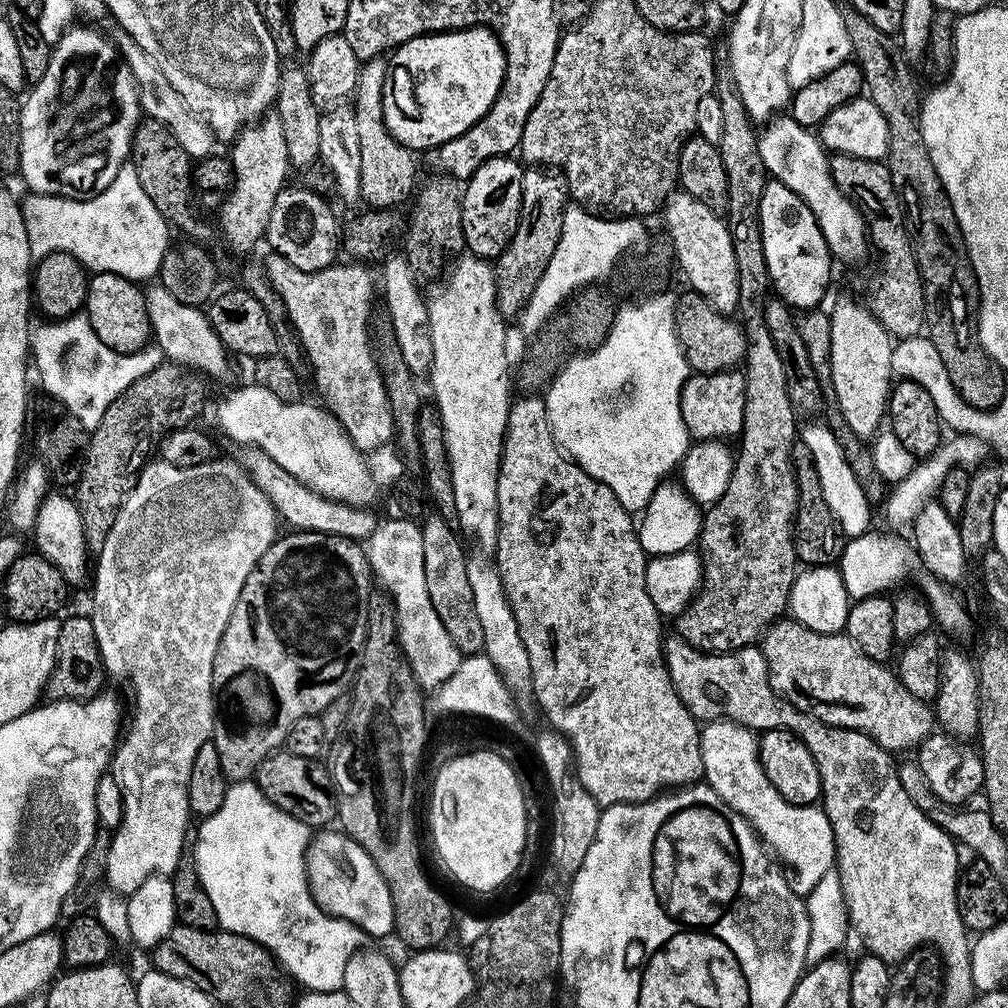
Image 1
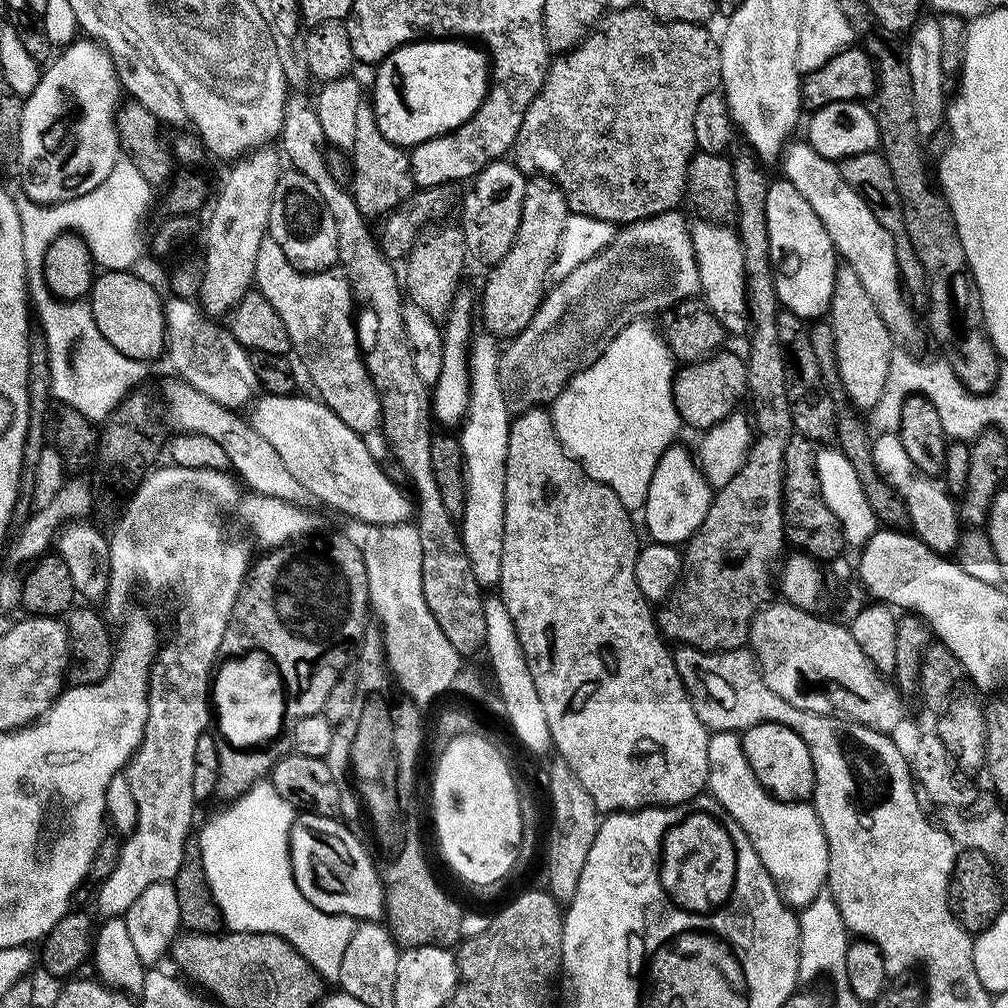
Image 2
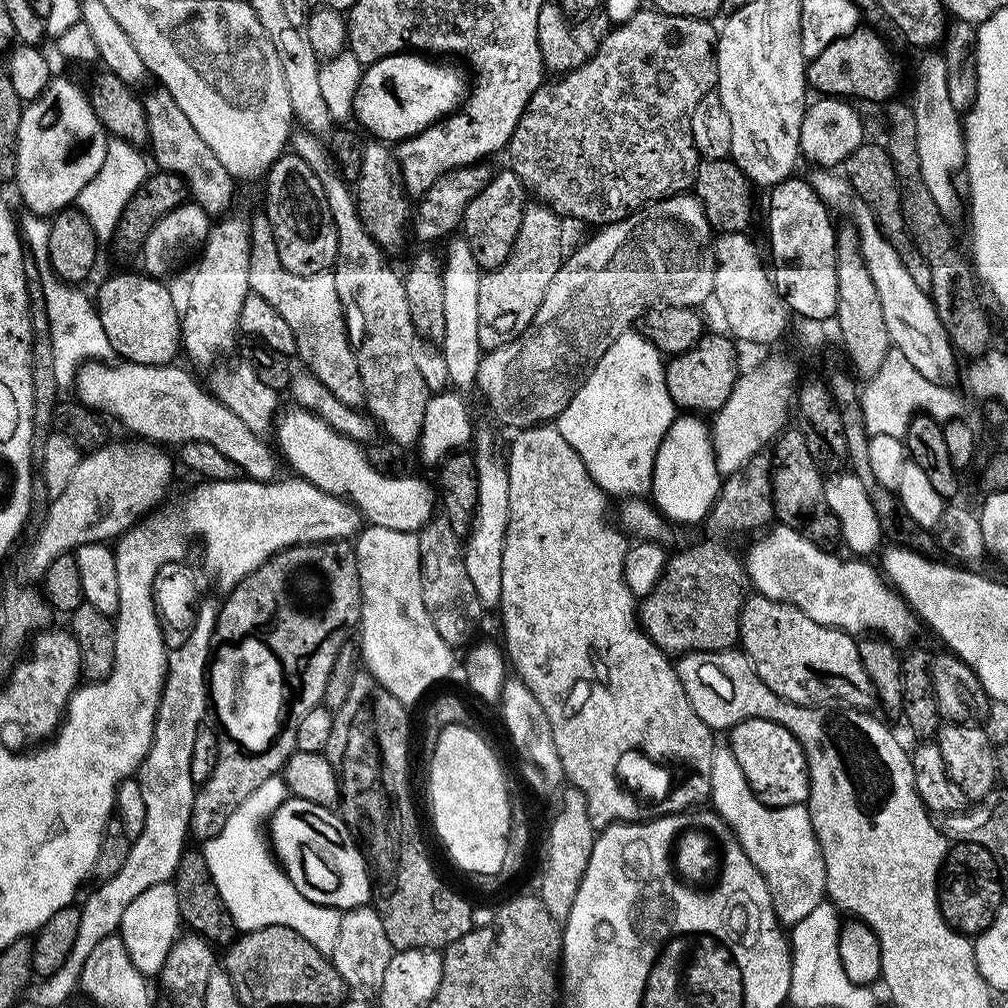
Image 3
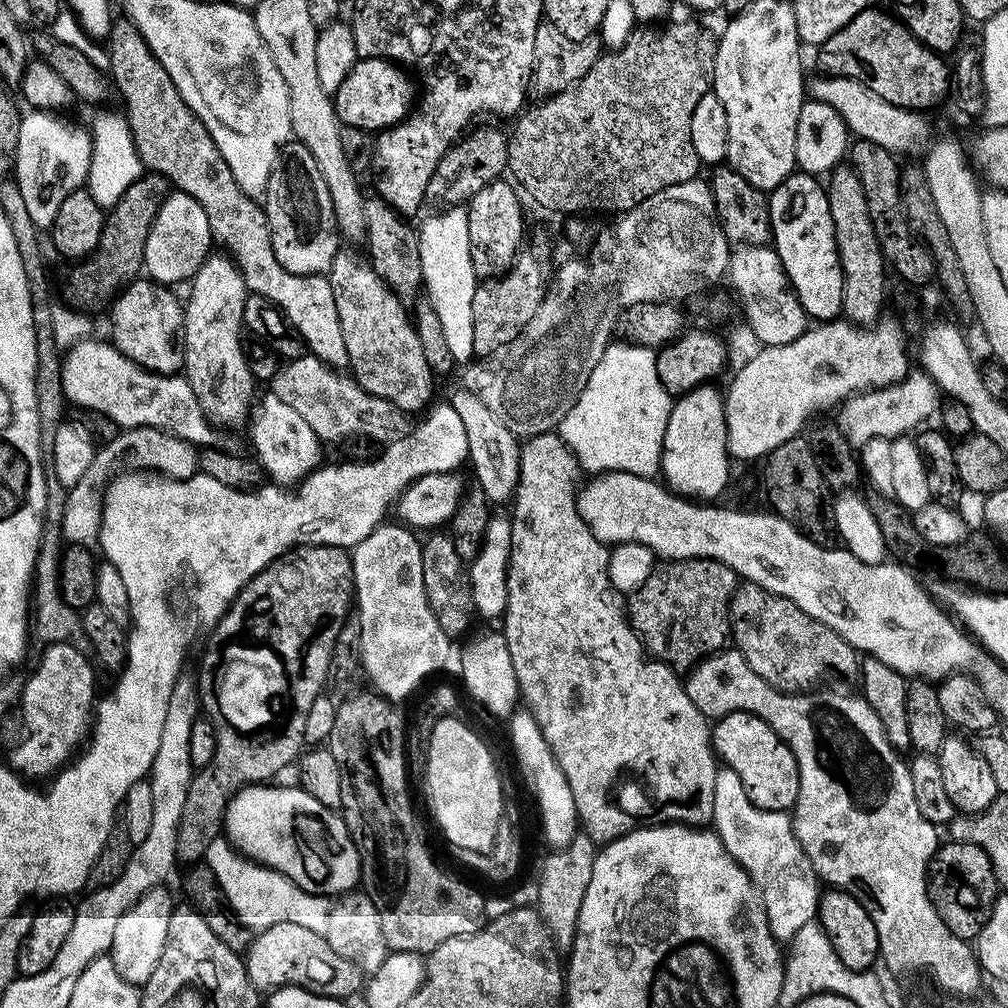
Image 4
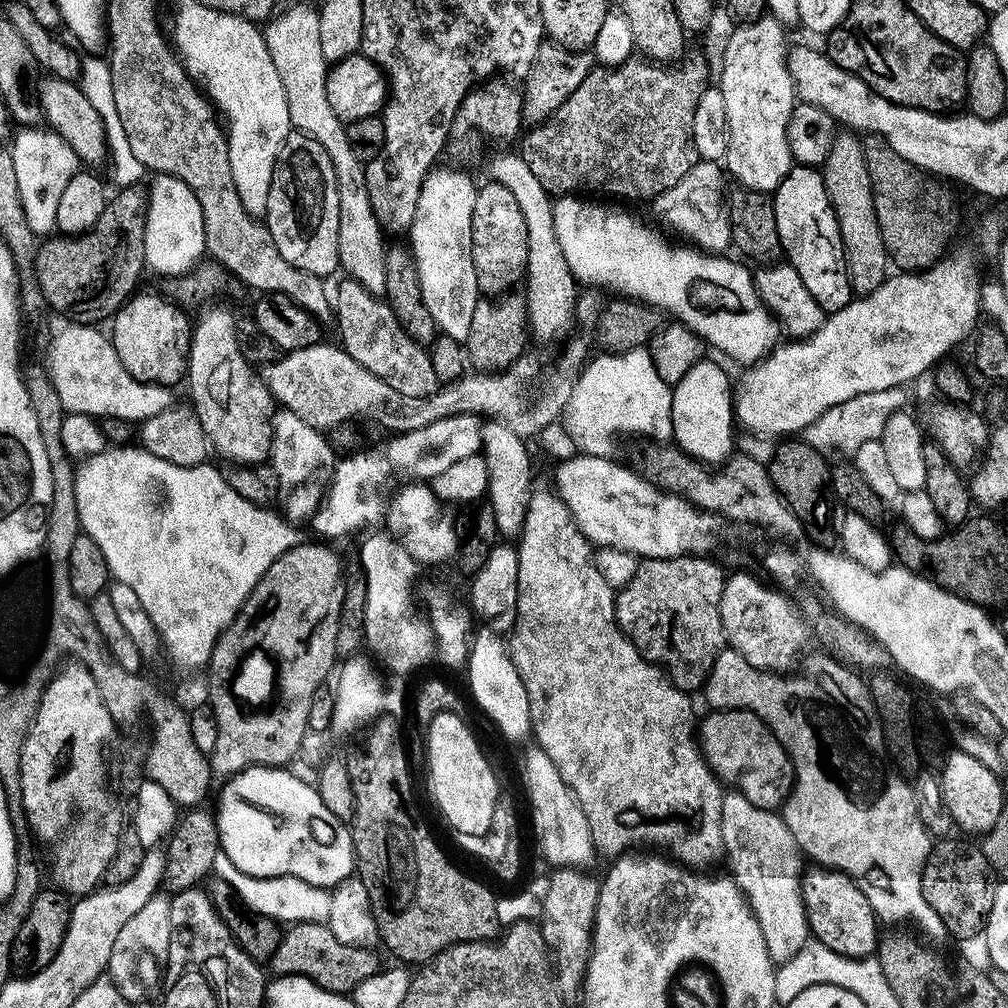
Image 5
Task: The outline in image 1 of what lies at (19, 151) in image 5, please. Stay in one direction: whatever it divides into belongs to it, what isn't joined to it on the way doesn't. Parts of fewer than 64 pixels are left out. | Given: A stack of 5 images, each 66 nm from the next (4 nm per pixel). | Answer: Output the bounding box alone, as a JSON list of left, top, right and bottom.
[20,27,142,201]

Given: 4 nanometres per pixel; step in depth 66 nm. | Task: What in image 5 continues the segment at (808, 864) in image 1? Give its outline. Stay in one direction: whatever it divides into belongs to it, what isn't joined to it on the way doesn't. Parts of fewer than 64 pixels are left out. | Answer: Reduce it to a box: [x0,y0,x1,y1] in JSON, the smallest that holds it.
[722,790,810,965]

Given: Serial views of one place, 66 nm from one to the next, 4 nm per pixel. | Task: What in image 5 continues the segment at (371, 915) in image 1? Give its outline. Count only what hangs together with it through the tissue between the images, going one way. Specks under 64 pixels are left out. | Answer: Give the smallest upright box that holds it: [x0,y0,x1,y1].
[215,767,356,890]

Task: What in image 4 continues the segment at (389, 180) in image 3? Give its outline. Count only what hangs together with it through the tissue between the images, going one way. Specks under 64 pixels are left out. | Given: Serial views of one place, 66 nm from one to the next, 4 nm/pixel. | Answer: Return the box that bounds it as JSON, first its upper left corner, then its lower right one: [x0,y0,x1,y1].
[364,194,424,302]

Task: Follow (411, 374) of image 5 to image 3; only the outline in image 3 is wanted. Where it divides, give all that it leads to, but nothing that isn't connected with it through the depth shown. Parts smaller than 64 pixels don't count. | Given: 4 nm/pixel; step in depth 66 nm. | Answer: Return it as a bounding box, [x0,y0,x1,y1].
[291,131,429,448]

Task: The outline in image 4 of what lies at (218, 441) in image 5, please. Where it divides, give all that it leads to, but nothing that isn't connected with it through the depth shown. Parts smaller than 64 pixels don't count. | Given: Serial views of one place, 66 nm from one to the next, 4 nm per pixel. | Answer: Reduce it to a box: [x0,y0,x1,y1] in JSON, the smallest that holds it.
[182,254,254,426]

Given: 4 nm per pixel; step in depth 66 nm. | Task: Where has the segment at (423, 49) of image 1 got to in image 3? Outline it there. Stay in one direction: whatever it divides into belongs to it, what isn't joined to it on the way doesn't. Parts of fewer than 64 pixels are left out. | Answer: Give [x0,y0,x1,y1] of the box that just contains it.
[352,50,466,142]

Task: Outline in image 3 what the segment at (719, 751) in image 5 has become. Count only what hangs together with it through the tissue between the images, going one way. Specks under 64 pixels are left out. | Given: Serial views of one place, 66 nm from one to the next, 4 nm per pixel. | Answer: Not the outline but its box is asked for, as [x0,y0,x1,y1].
[726,718,810,808]

